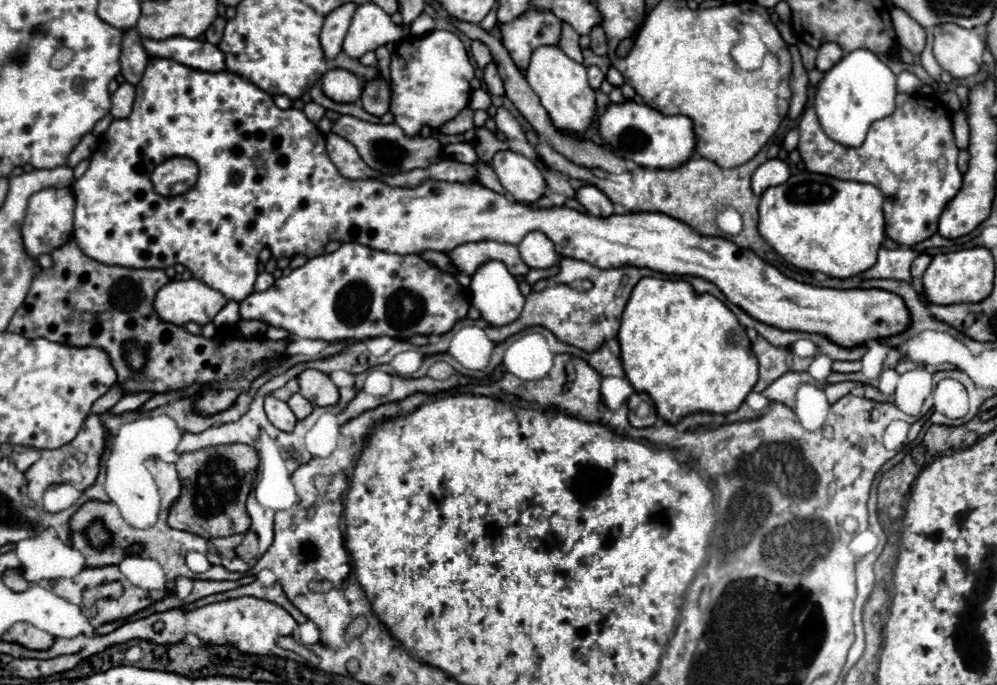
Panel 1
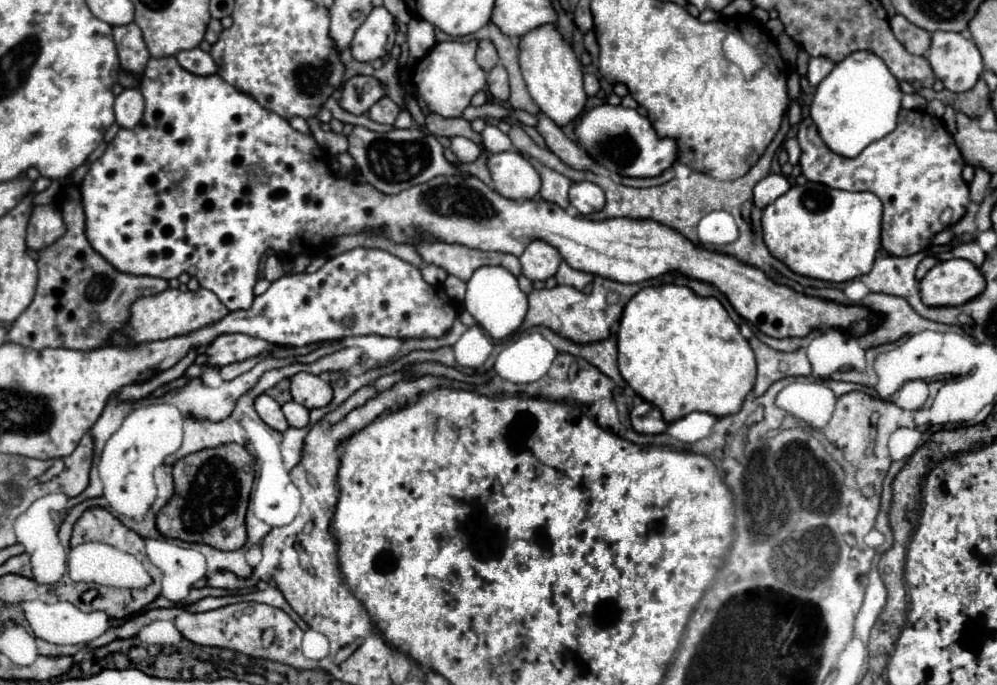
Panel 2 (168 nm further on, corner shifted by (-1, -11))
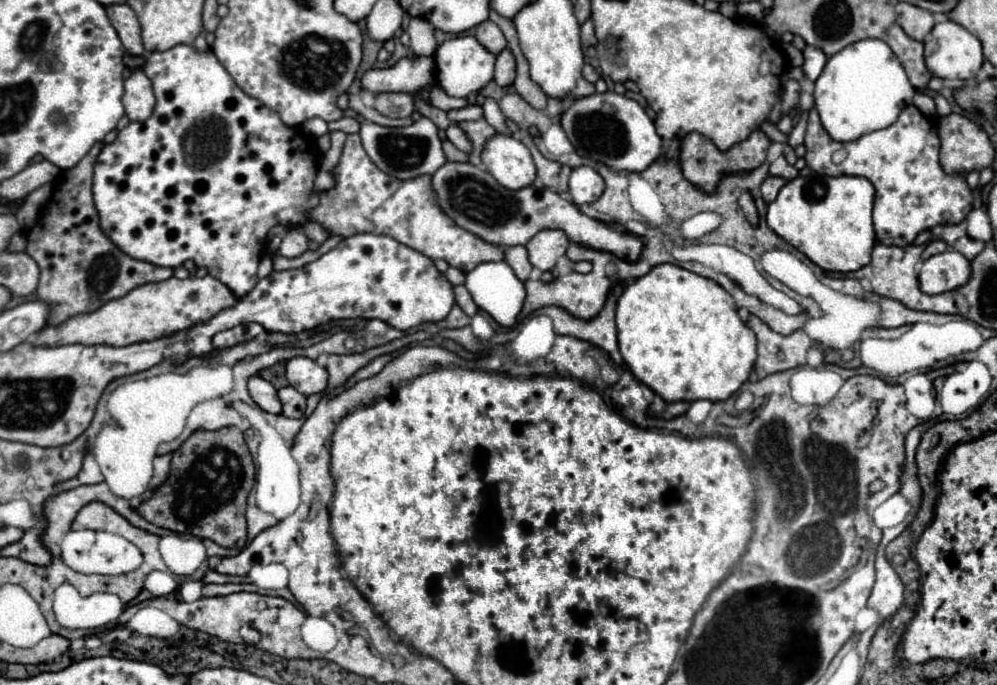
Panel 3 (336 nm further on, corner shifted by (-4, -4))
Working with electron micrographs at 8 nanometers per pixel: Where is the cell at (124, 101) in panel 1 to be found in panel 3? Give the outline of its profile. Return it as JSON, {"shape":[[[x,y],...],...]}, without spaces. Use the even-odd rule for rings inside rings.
{"shape":[[[134,70],[130,78],[124,82],[124,96],[122,104],[130,120],[146,120],[154,110],[154,92],[148,76],[142,70]]]}

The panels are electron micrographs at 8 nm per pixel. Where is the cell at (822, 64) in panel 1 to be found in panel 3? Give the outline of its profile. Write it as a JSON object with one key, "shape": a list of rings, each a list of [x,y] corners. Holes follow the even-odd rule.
{"shape":[[[806,46],[806,48],[802,50],[802,54],[804,54],[802,70],[804,70],[806,78],[816,80],[816,78],[820,76],[820,72],[822,72],[822,68],[824,68],[826,60],[828,60],[828,58],[826,58],[826,54],[824,54],[820,48],[810,48],[810,46]]]}

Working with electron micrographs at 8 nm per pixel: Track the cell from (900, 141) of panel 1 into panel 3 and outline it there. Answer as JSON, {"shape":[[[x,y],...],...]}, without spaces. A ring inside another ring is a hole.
{"shape":[[[906,106],[898,120],[884,130],[878,132],[868,132],[866,136],[860,136],[854,142],[836,142],[830,138],[830,134],[824,130],[818,112],[812,108],[810,110],[810,118],[808,118],[808,130],[806,130],[806,164],[808,168],[812,168],[818,174],[824,176],[864,176],[874,184],[874,230],[876,230],[876,238],[886,244],[886,246],[908,246],[912,244],[912,240],[922,232],[928,230],[936,224],[960,224],[968,212],[972,210],[972,190],[966,184],[964,174],[946,174],[938,162],[938,154],[940,154],[940,138],[938,132],[934,128],[934,124],[922,116],[922,112],[916,106]],[[840,148],[848,150],[848,156],[842,164],[834,164],[832,162],[832,154]]]}

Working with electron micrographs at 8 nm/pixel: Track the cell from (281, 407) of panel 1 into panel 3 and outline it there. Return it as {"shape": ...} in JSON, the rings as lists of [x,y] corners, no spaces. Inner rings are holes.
{"shape":[[[252,376],[248,380],[248,392],[252,396],[252,400],[266,412],[272,412],[272,414],[280,414],[282,412],[282,404],[278,400],[278,394],[276,394],[276,388],[266,382],[264,378],[260,376]]]}

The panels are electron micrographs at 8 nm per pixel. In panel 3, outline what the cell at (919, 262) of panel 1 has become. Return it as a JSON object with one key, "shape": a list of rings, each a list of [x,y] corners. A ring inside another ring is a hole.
{"shape":[[[930,240],[930,242],[926,244],[926,248],[924,248],[922,258],[926,260],[926,258],[930,258],[930,256],[934,256],[934,254],[944,252],[944,250],[948,250],[948,244],[946,244],[944,240]]]}

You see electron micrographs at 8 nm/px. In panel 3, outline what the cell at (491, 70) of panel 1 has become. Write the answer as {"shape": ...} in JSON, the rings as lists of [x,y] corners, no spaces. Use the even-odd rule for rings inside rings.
{"shape":[[[502,50],[498,54],[498,60],[496,60],[496,72],[494,72],[494,80],[498,86],[510,86],[516,78],[516,60],[514,60],[514,54],[510,50]]]}

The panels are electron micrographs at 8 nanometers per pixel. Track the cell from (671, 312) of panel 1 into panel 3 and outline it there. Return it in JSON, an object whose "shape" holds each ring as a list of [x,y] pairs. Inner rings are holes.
{"shape":[[[658,264],[646,276],[630,282],[616,304],[616,326],[626,366],[666,402],[726,400],[748,380],[756,362],[756,334],[740,320],[732,296],[714,280],[702,278],[678,264]]]}

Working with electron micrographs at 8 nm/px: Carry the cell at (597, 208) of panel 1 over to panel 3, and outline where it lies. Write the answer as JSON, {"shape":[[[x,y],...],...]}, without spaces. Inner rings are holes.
{"shape":[[[578,166],[572,168],[570,174],[570,196],[574,204],[590,204],[596,202],[604,192],[604,180],[602,176],[590,168],[590,166]]]}

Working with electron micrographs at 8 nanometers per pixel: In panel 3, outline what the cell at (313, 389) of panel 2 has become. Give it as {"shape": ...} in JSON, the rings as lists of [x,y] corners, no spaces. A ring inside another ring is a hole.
{"shape":[[[298,356],[286,362],[286,378],[290,386],[294,386],[298,392],[310,396],[326,388],[328,372],[322,366],[318,366],[314,360],[306,356]]]}

